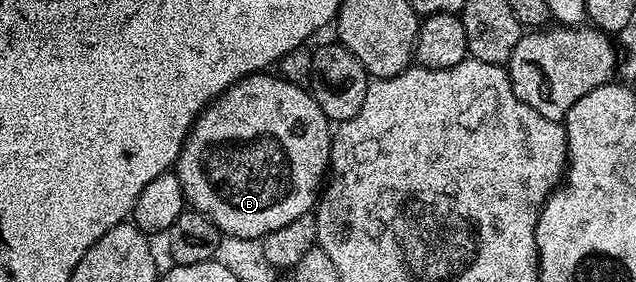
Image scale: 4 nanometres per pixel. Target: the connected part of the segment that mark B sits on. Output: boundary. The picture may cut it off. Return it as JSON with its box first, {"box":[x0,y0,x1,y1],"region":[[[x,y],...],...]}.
{"box":[176,71,332,238],"region":[[[263,71],[253,73],[250,77],[245,77],[237,81],[232,87],[228,87],[217,97],[211,105],[207,105],[205,111],[194,121],[194,126],[190,128],[190,134],[186,136],[184,147],[178,156],[176,172],[182,190],[186,196],[187,202],[197,213],[202,213],[216,227],[228,237],[248,237],[265,238],[266,234],[292,223],[292,219],[300,219],[305,213],[311,212],[315,208],[316,202],[320,196],[320,190],[328,176],[330,168],[330,143],[332,140],[332,122],[330,118],[320,111],[313,93],[307,91],[303,86],[287,81],[281,75],[275,75],[273,72]]]}

